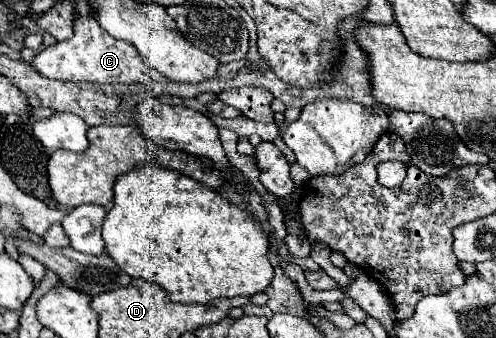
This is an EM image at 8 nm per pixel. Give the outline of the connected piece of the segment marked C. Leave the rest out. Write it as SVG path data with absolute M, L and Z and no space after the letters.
M77 18L73 26L73 36L69 40L57 42L41 50L33 66L47 78L53 80L75 80L75 82L99 82L99 84L131 84L131 82L167 82L167 78L157 76L155 70L139 56L139 50L125 40L115 40L109 36L95 18Z

